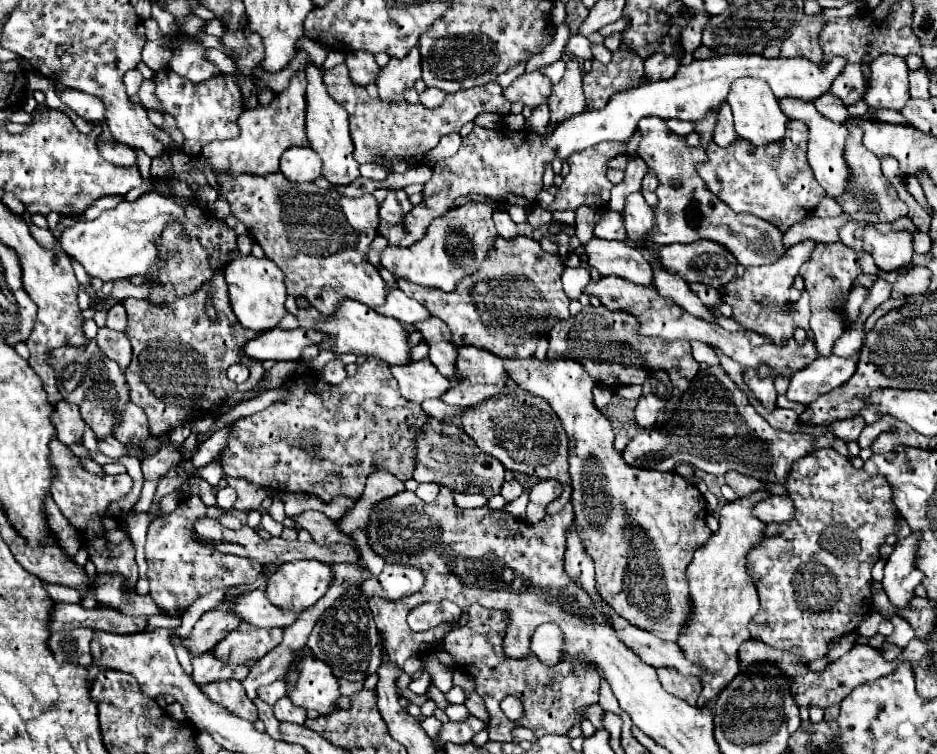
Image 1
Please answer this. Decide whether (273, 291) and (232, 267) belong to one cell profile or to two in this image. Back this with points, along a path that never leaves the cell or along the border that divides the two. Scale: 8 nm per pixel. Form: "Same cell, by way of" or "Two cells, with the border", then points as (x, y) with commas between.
Same cell, by way of (251, 282)

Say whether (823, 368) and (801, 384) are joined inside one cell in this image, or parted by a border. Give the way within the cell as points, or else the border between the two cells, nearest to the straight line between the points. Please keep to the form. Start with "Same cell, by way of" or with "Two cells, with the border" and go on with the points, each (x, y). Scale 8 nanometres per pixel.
Same cell, by way of (811, 376)

